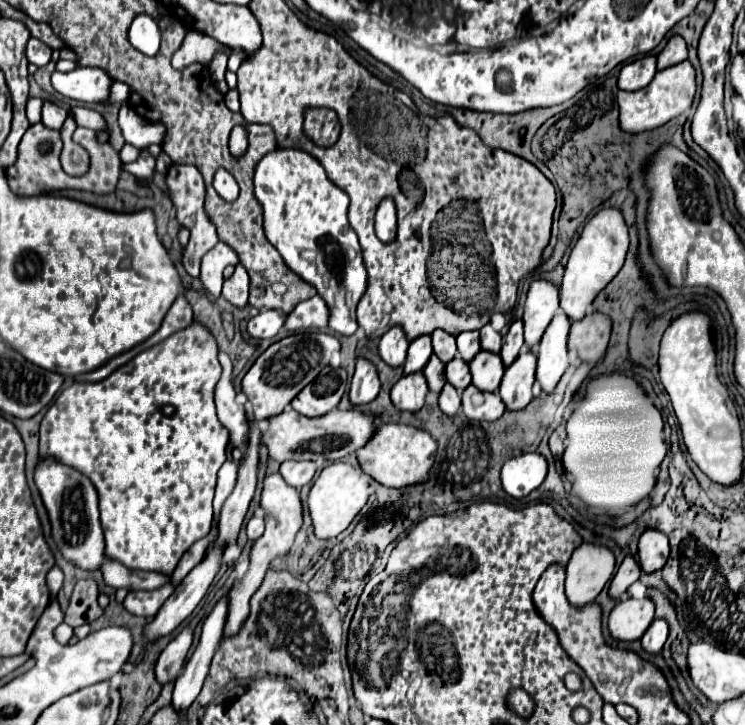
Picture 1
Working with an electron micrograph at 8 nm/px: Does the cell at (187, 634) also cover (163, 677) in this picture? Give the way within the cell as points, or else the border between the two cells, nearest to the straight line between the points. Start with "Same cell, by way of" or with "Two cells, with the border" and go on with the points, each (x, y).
Same cell, by way of (160, 671)

